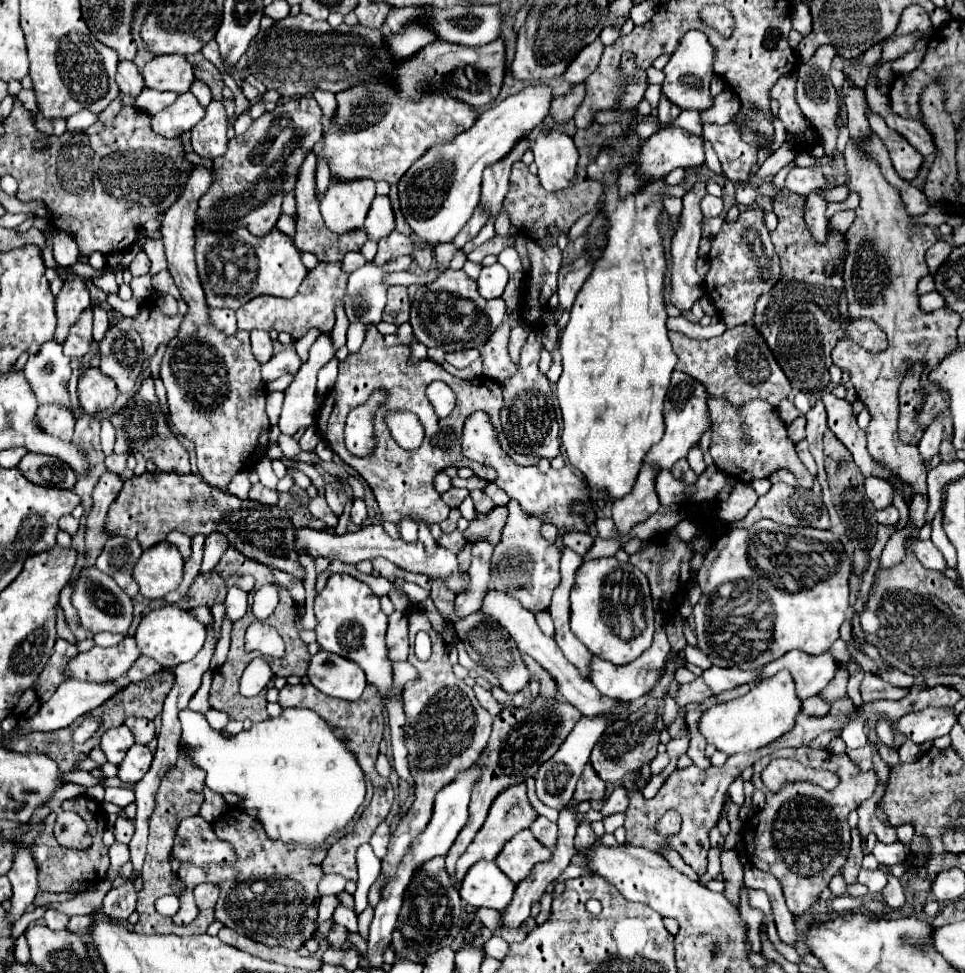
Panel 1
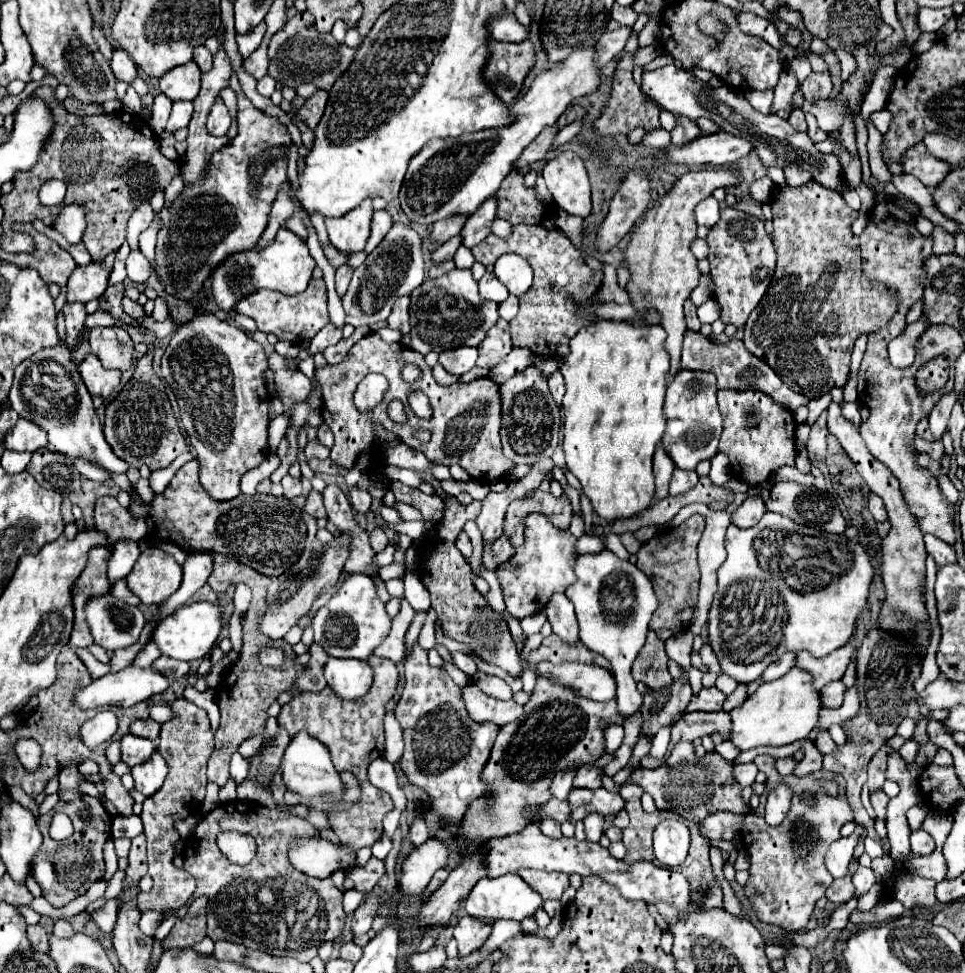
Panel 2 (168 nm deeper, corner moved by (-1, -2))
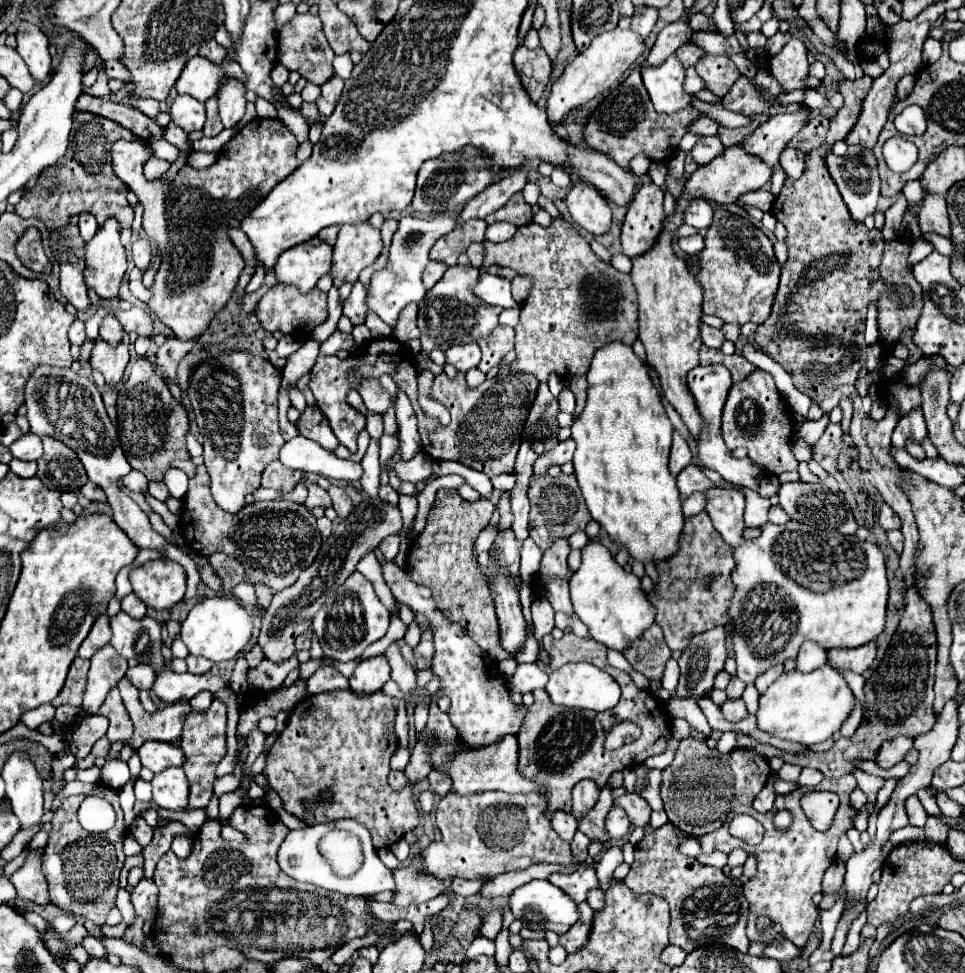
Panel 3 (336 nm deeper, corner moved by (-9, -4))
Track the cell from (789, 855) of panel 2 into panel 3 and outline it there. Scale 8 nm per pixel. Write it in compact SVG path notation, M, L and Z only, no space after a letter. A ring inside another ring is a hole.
M845 775L839 779L823 779L819 789L827 789L839 795L841 805L839 811L833 819L833 825L823 831L817 833L813 829L813 825L809 823L809 819L805 817L801 805L799 805L799 797L801 797L801 787L797 787L793 793L789 795L777 795L775 805L771 811L767 813L757 813L753 807L745 807L745 805L737 805L731 813L729 819L737 813L747 813L753 815L757 821L761 821L761 825L765 827L765 837L759 845L749 845L737 837L733 837L729 833L729 819L723 823L723 827L719 831L713 831L709 835L699 837L701 845L703 845L703 853L709 853L713 849L719 849L723 853L728 854L731 849L741 847L747 853L753 853L757 857L757 875L753 877L753 881L749 881L747 885L743 885L743 891L747 889L745 897L749 901L749 923L747 923L747 937L751 941L761 941L761 937L767 937L769 941L777 935L783 933L789 941L793 941L797 947L805 947L809 935L815 929L817 917L819 917L819 909L813 903L813 895L821 893L821 879L823 873L833 865L835 861L835 853L837 853L837 841L841 835L845 835L851 827L853 827L853 819L857 815L857 809L853 809L849 805L849 795L851 791L857 787L857 781L853 775ZM779 809L789 809L793 813L793 823L789 829L779 831L773 825L773 815ZM759 917L767 917L773 921L773 925L767 931L759 931L757 929L757 919Z

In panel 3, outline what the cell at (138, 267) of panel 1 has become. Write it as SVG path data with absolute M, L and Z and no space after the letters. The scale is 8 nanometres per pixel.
M135 239L133 241L133 261L135 267L139 267L141 271L149 269L151 265L151 245L147 239Z

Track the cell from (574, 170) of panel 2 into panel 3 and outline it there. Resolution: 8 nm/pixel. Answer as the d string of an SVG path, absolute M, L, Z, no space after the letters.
M573 185L567 193L567 209L571 219L593 235L607 233L611 227L611 209L605 197L591 185Z

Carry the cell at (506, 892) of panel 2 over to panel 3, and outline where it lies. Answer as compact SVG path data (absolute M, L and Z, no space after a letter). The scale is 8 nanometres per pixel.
M529 881L521 887L517 887L509 897L509 909L513 913L513 917L517 921L523 921L527 927L535 929L535 931L557 931L557 933L565 933L575 921L577 921L577 903L573 903L567 895L563 895L561 889L557 889L555 885L551 885L549 881Z

